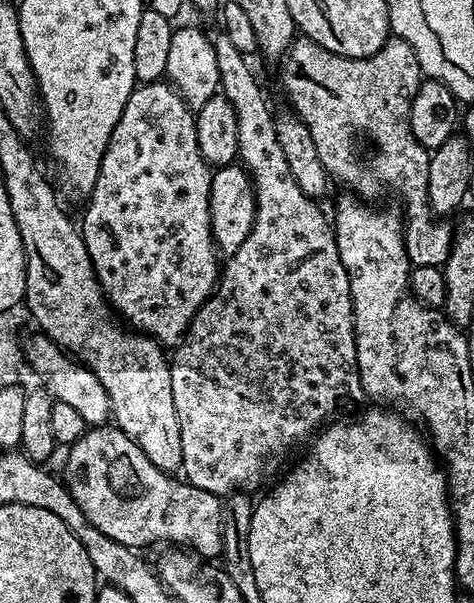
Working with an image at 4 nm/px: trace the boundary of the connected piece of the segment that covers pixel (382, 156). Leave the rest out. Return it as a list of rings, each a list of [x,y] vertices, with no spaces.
[[[300,35],[287,48],[287,55],[283,64],[283,92],[292,104],[294,115],[300,116],[309,128],[313,144],[320,155],[321,164],[325,166],[328,177],[339,182],[346,182],[353,186],[363,180],[361,162],[357,150],[359,135],[364,132],[375,143],[375,158],[373,168],[378,178],[387,186],[391,186],[405,204],[403,209],[404,237],[406,240],[406,254],[413,266],[442,267],[448,260],[451,249],[451,239],[454,229],[441,220],[436,220],[432,208],[429,206],[429,162],[431,152],[413,138],[413,130],[409,122],[409,114],[413,106],[413,98],[419,89],[421,73],[417,54],[413,54],[413,46],[405,42],[400,36],[392,35],[377,50],[377,54],[365,58],[349,58],[338,56],[325,46],[313,42],[308,36]]]

